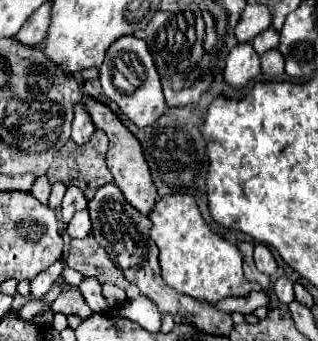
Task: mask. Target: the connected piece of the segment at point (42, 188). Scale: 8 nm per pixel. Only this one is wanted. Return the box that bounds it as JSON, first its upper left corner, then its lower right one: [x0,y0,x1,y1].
[29,178,51,204]

